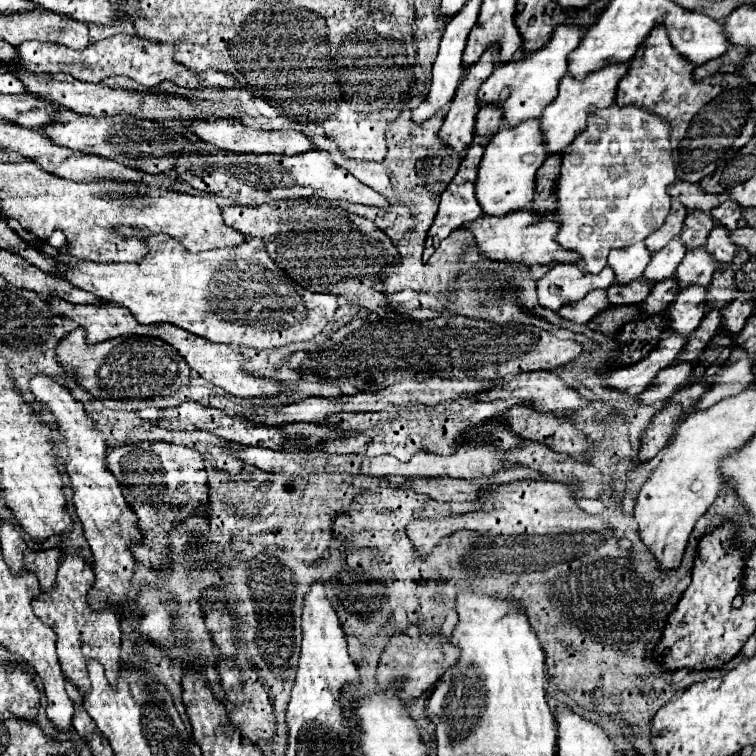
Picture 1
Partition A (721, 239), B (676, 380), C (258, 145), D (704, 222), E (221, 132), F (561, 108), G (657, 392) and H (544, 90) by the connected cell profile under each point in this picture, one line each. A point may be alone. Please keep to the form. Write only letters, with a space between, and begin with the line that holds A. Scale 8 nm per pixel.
A
B G
C E
D
F
H

